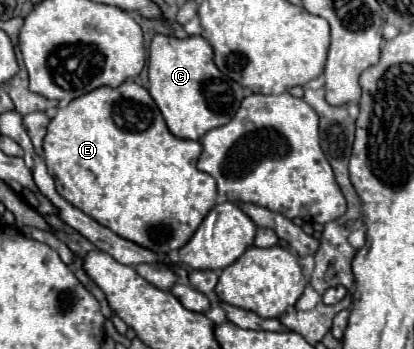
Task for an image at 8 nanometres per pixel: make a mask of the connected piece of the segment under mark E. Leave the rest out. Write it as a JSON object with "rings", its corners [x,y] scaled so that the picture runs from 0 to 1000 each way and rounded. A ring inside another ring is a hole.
{"rings":[[[304,229],[295,246],[285,252],[266,252],[266,246],[242,246],[193,281],[179,281],[164,304],[145,309],[140,327],[121,344],[116,355],[116,384],[106,395],[106,458],[111,458],[111,476],[116,476],[116,493],[121,504],[135,516],[135,544],[150,567],[159,567],[174,590],[184,590],[188,602],[198,602],[203,613],[213,613],[217,625],[227,625],[237,642],[246,648],[261,648],[275,670],[372,722],[372,728],[406,728],[415,716],[435,716],[459,682],[464,670],[473,665],[473,653],[483,648],[483,636],[493,630],[493,619],[517,596],[522,585],[522,567],[527,567],[527,550],[522,550],[522,521],[507,499],[498,493],[483,493],[473,481],[473,464],[478,464],[478,447],[488,441],[488,413],[483,407],[469,407],[469,401],[435,401],[425,390],[411,384],[411,372],[401,367],[401,350],[382,315],[382,304],[372,298],[367,275],[357,269],[353,252],[333,246],[329,235],[314,235]]]}

